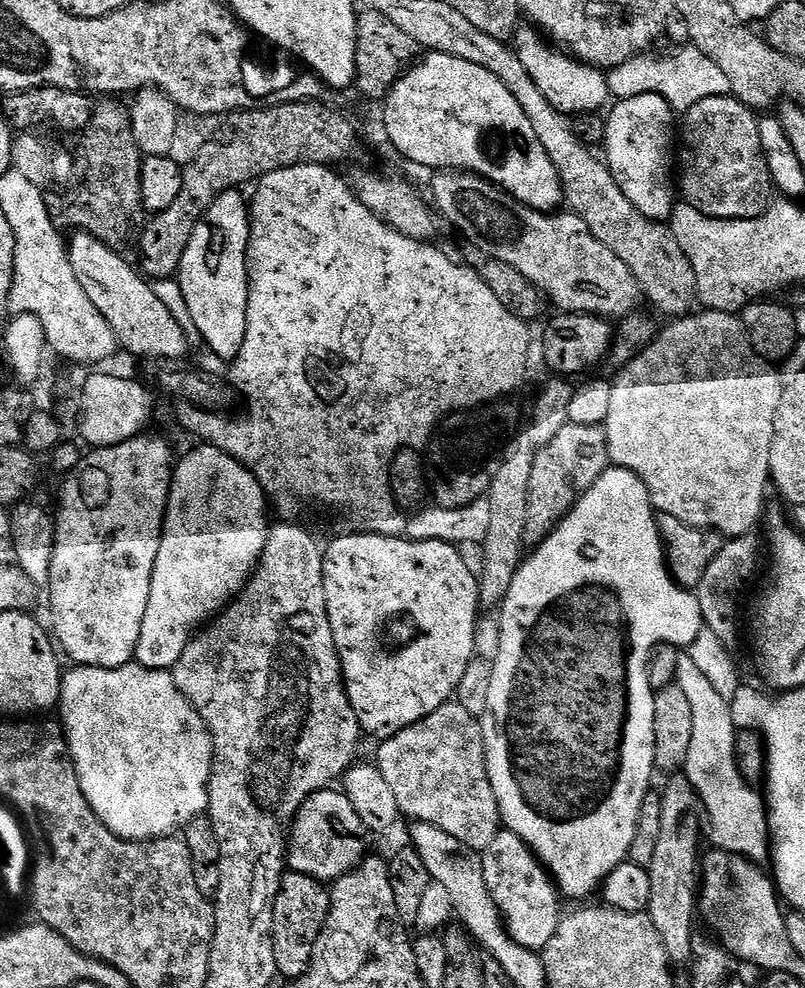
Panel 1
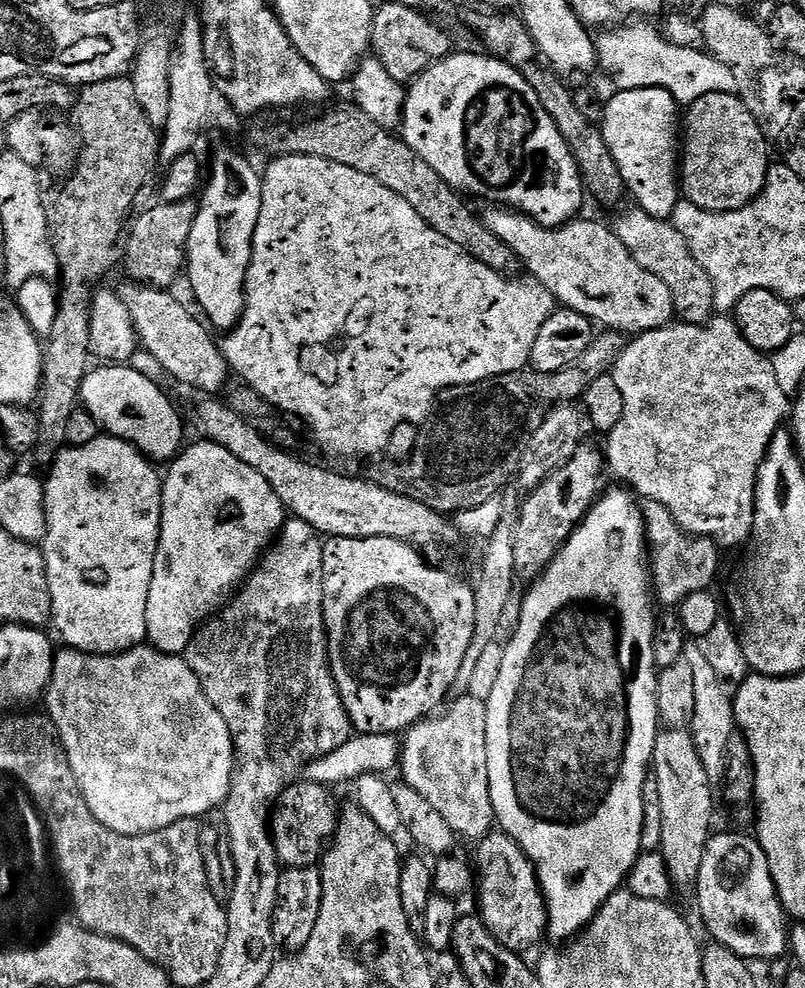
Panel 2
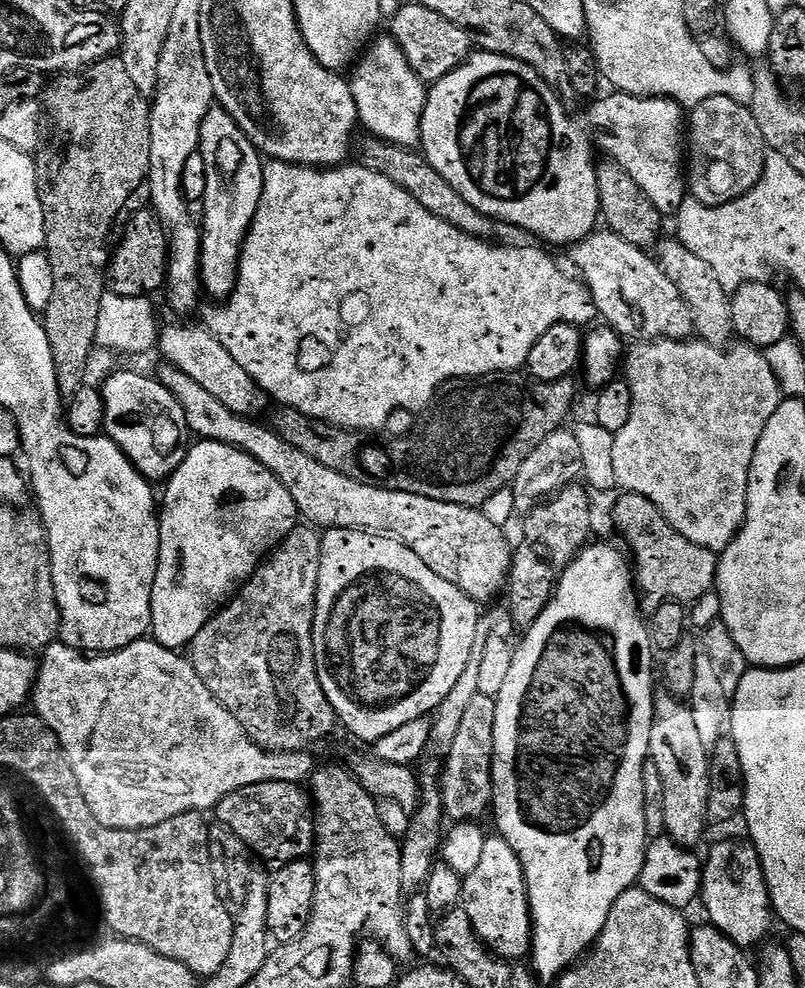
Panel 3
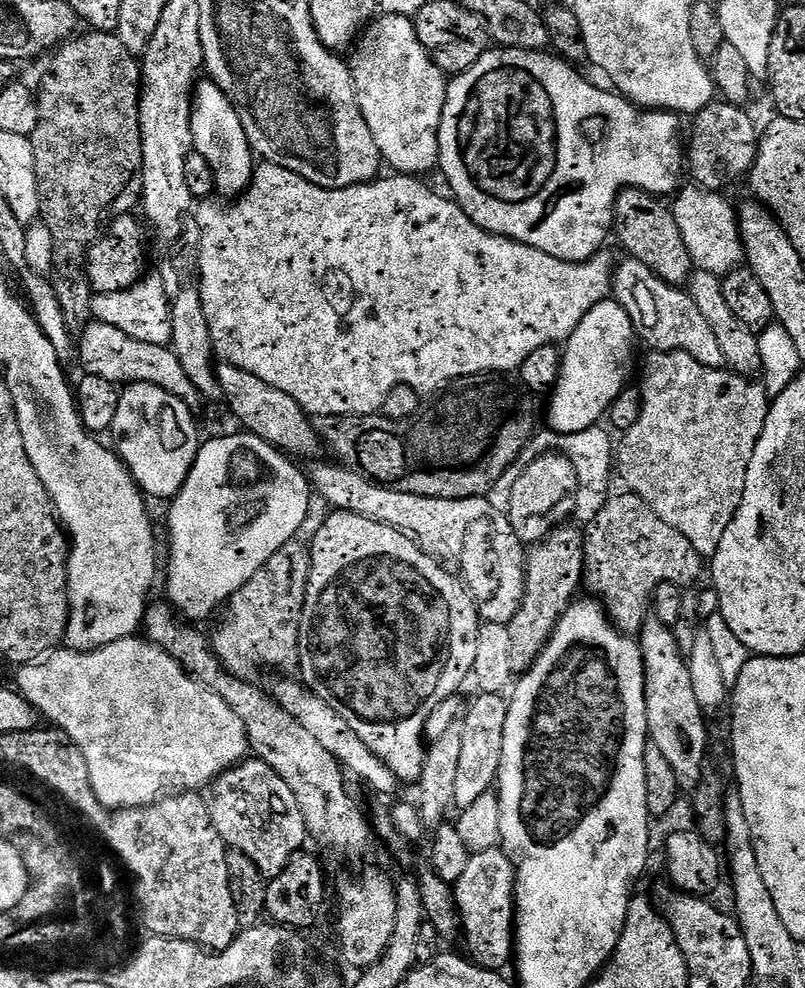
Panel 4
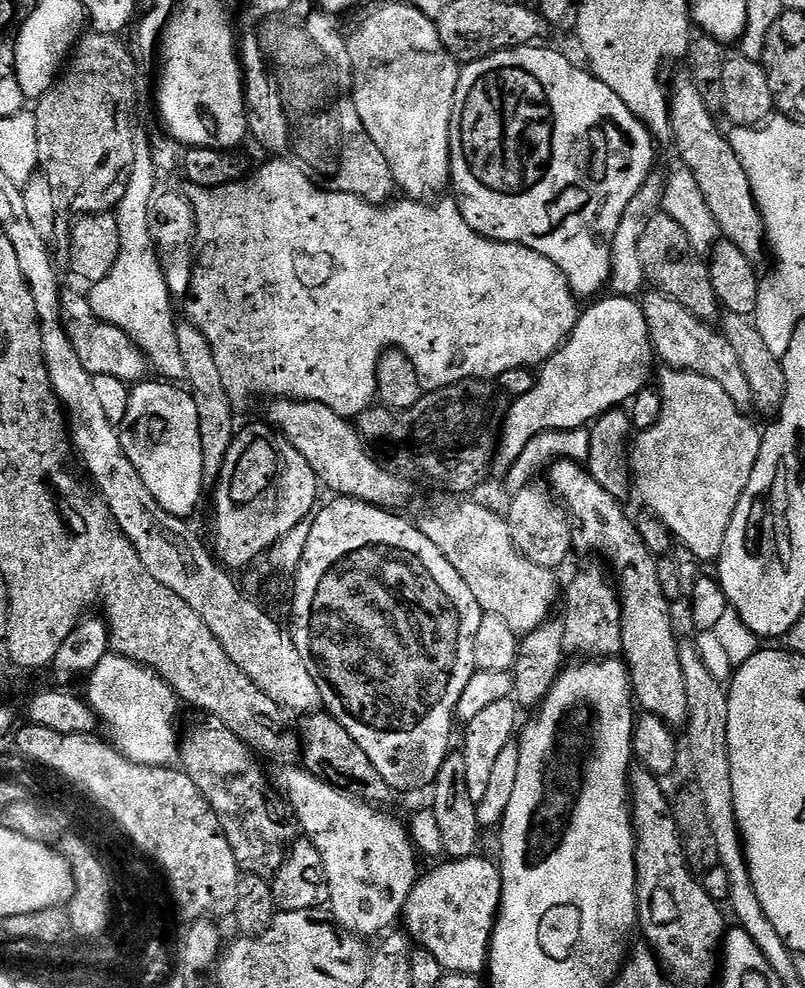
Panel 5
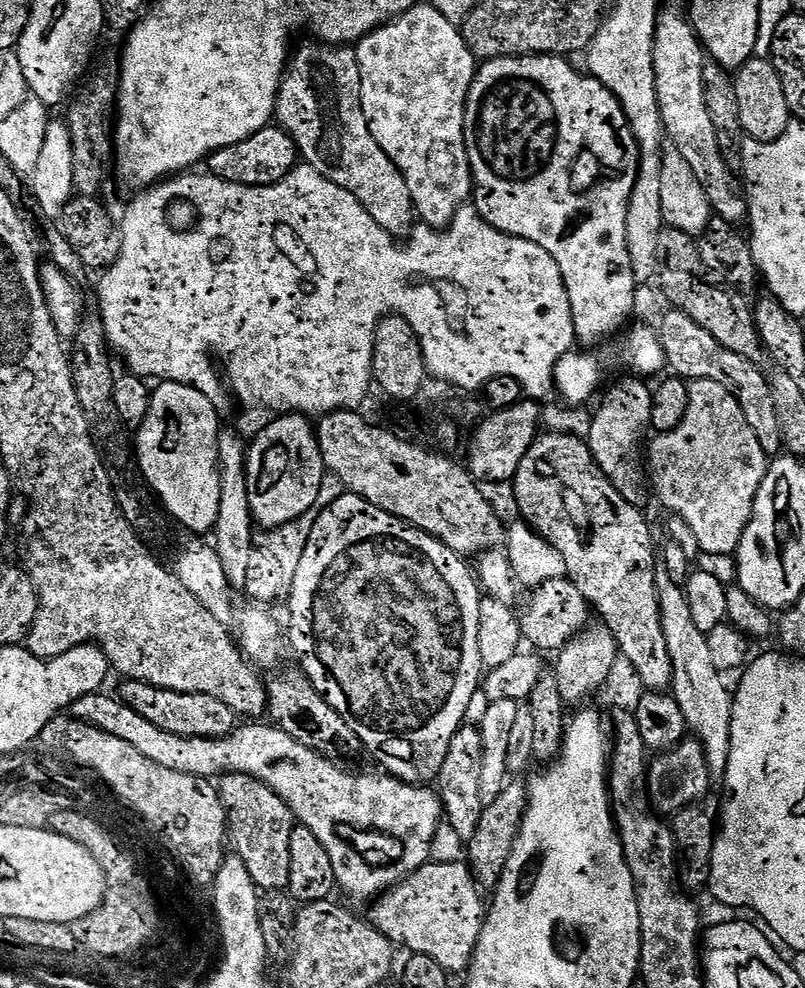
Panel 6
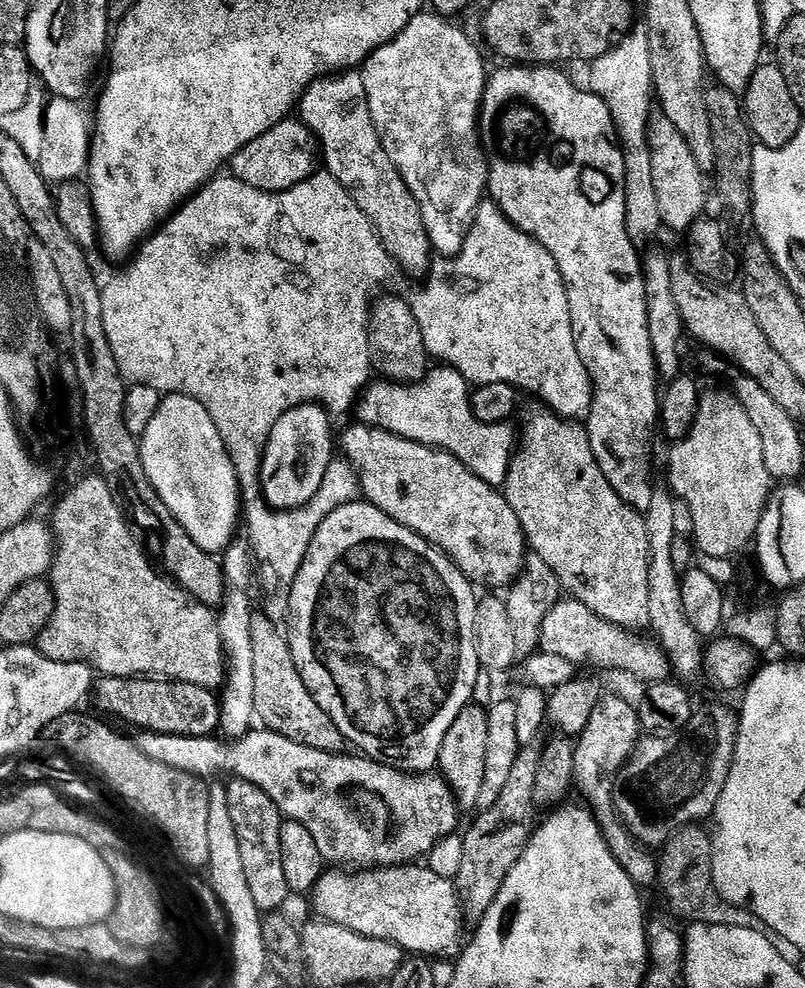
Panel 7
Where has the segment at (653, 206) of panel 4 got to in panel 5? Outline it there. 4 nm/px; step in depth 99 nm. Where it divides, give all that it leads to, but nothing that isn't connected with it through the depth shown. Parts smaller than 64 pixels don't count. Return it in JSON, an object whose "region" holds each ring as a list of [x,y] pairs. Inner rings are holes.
{"region":[[[657,210],[649,216],[646,230],[643,231],[640,244],[641,260],[644,263],[644,275],[653,280],[659,291],[665,292],[674,300],[680,300],[695,316],[705,322],[715,321],[718,301],[712,291],[712,277],[707,263],[692,248],[686,230],[678,226],[675,215]]]}

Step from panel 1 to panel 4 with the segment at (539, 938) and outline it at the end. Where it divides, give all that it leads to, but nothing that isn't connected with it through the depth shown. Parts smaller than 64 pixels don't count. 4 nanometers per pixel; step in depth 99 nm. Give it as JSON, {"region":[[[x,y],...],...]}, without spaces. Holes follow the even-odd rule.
{"region":[[[503,847],[477,852],[466,866],[466,874],[454,885],[460,911],[462,936],[468,939],[471,959],[492,972],[504,970],[514,960],[514,925],[516,923],[516,865]]]}

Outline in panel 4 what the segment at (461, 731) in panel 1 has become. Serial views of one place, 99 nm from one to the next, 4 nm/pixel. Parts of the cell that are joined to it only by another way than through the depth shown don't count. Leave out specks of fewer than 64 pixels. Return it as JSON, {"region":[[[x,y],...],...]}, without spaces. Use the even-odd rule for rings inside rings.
{"region":[[[495,692],[477,695],[477,700],[468,708],[468,717],[462,720],[462,758],[458,762],[458,782],[456,783],[457,809],[470,806],[482,794],[493,791],[500,775],[502,758],[502,734],[506,734],[506,714],[508,700]]]}

